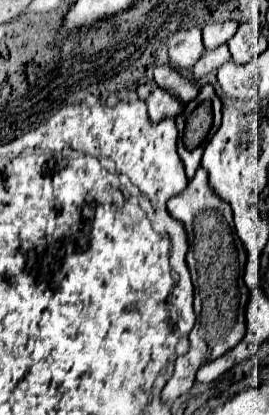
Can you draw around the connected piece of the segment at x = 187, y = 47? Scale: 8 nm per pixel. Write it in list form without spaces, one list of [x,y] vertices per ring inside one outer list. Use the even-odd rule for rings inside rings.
[[[200,27],[178,29],[176,33],[170,33],[166,37],[166,45],[170,53],[170,65],[176,69],[190,69],[204,53],[202,29]]]

